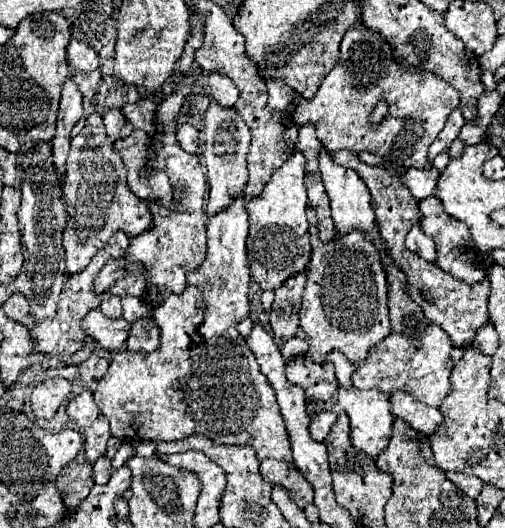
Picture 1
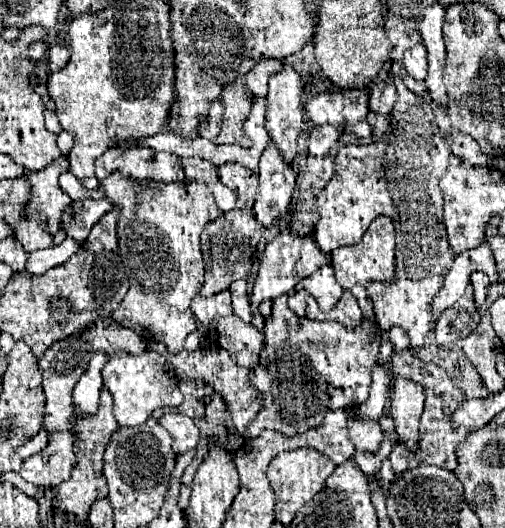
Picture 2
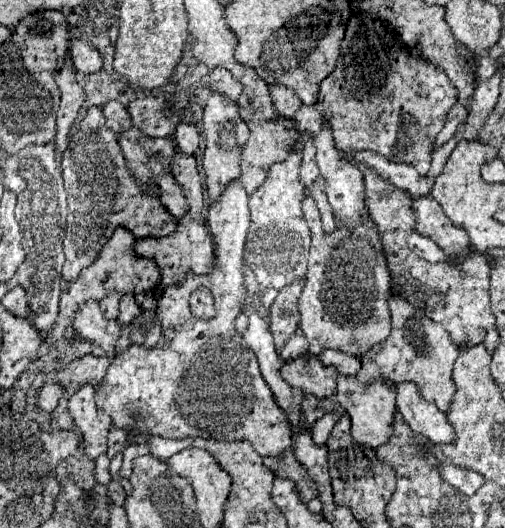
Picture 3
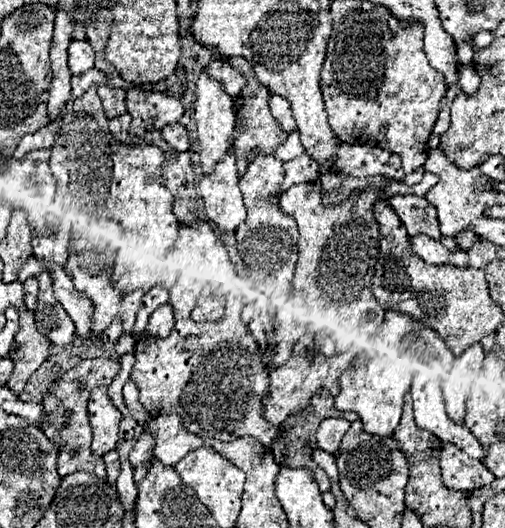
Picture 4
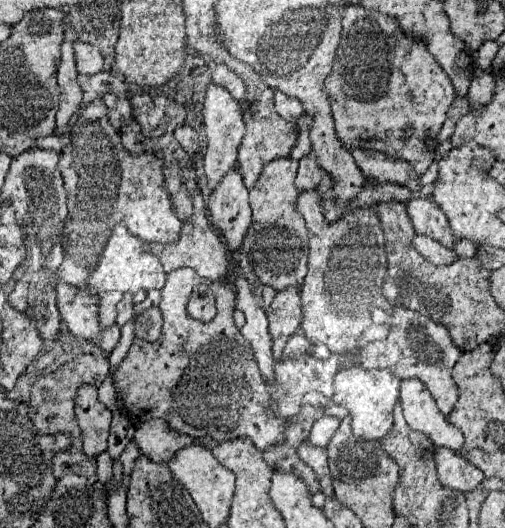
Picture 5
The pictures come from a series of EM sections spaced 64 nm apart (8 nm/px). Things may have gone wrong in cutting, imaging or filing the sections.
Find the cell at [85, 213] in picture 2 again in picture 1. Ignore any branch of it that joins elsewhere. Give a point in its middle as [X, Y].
[456, 254]

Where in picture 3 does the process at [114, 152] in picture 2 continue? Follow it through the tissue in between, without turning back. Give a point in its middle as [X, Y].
[404, 176]

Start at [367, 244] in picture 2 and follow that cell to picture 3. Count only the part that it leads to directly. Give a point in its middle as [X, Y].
[118, 270]

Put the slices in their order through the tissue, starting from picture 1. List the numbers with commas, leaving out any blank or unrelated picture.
1, 3, 5, 4, 2

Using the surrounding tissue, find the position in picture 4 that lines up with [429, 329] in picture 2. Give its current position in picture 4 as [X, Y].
[83, 331]

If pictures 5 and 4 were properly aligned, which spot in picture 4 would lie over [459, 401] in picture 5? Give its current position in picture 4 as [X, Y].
[468, 400]

